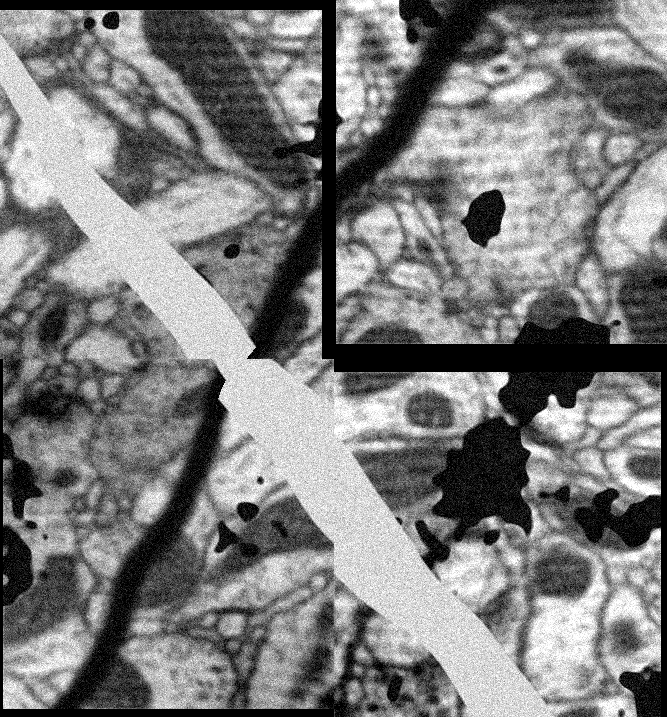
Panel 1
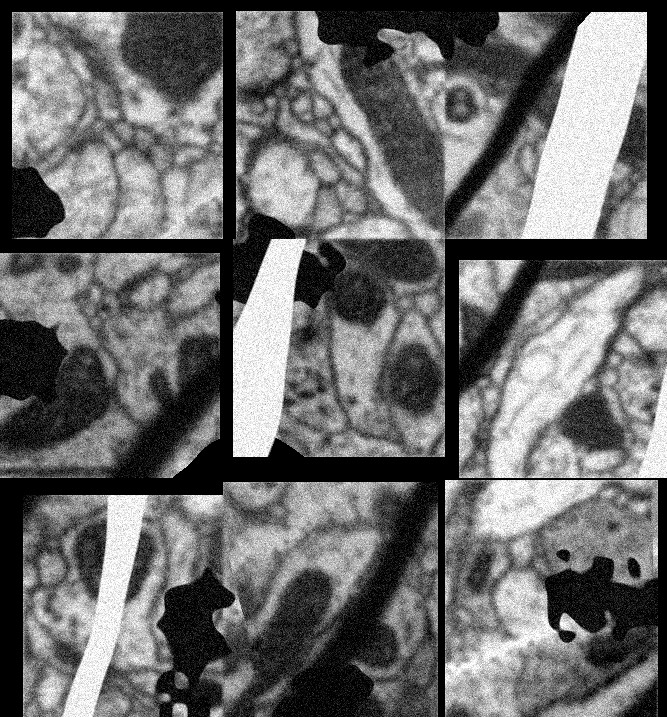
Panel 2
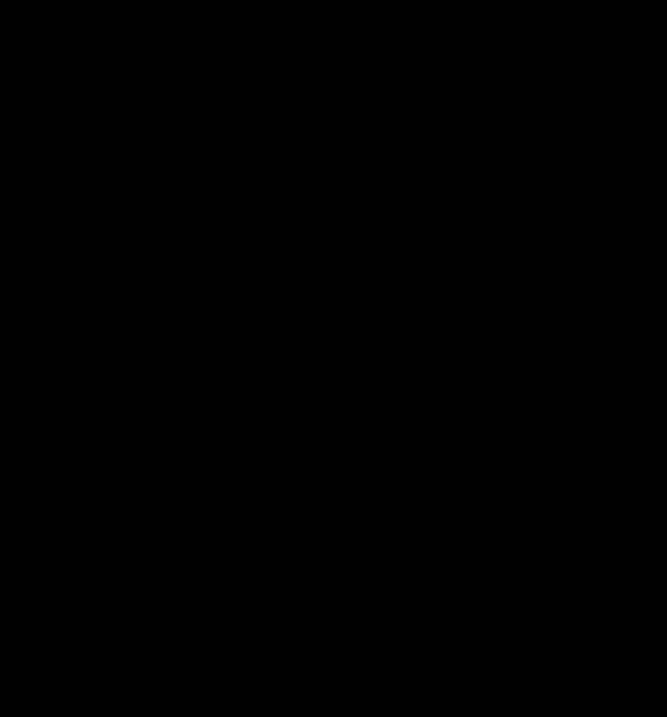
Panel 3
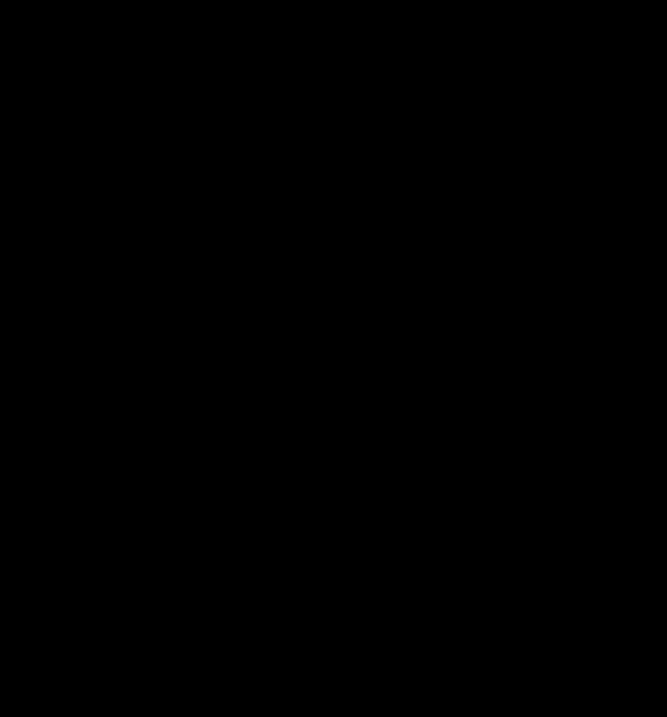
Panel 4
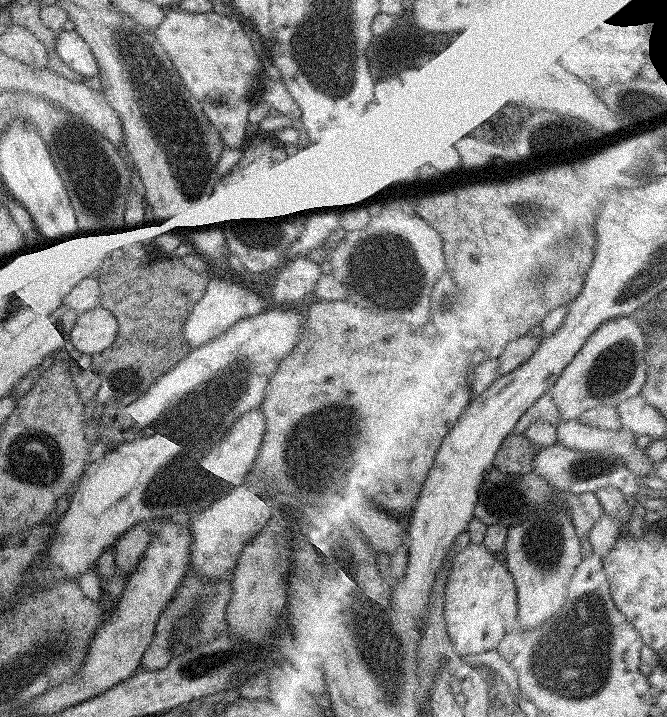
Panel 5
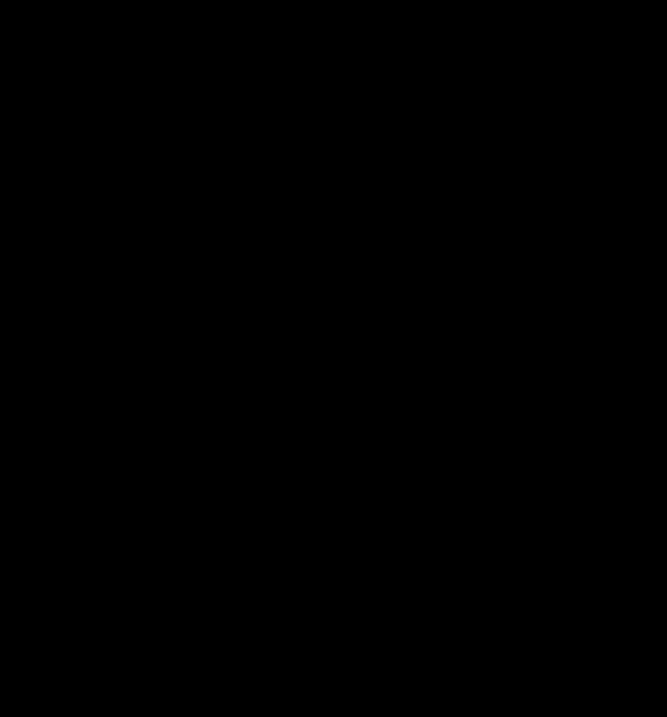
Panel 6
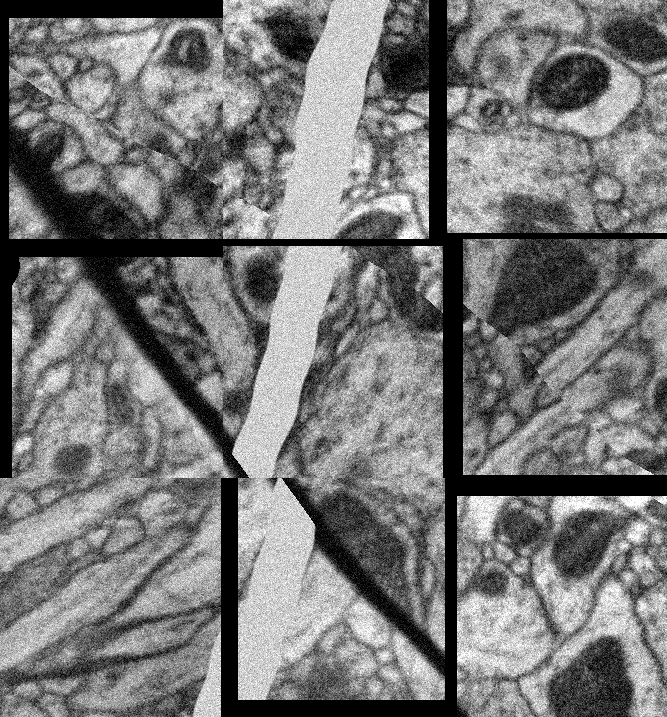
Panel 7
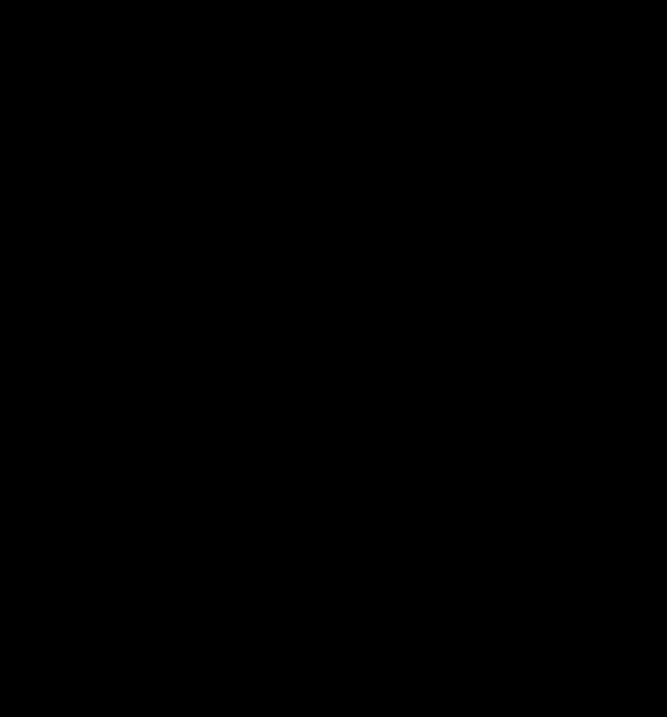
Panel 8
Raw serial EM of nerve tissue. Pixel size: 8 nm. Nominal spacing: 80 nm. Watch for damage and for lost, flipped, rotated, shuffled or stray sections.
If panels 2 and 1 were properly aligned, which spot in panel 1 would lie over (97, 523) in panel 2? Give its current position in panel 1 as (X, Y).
(550, 300)

